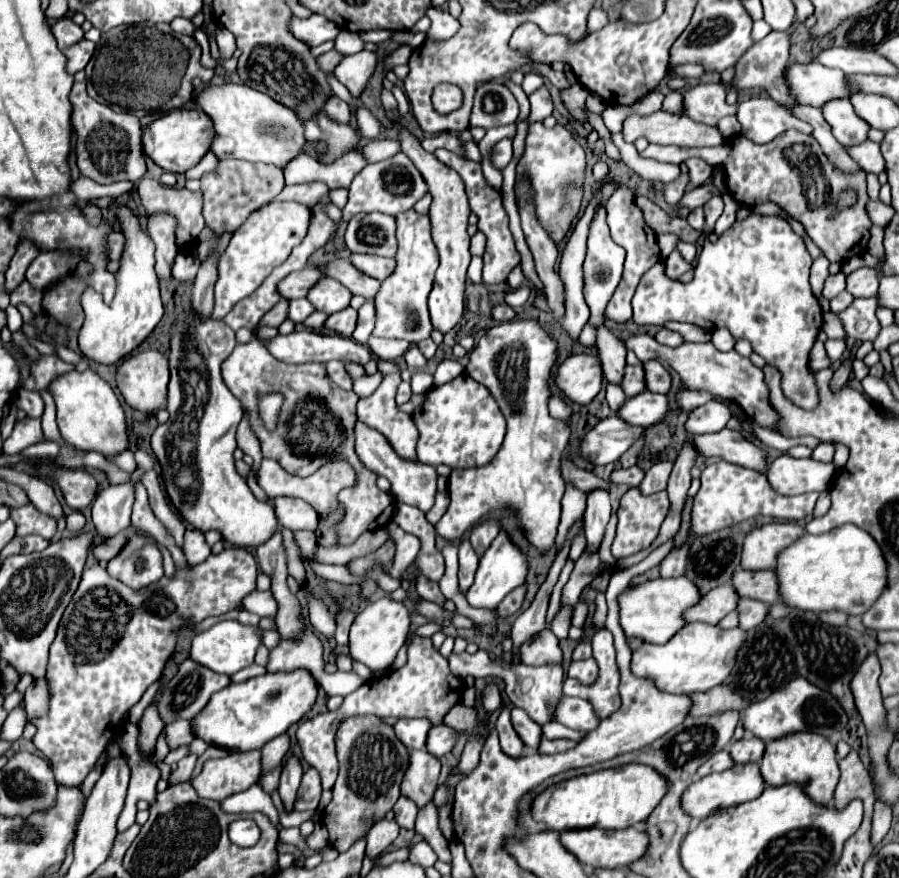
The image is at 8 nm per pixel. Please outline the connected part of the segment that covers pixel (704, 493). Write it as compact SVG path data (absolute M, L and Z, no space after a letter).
M716 461L706 467L700 476L701 486L693 499L691 512L690 534L684 541L684 545L676 547L676 555L666 555L660 563L660 577L678 577L686 573L686 561L688 561L688 551L694 539L716 533L718 529L738 525L744 519L752 519L758 515L764 517L774 517L774 519L786 519L786 521L798 521L808 517L814 511L814 505L818 501L818 493L808 493L808 495L796 495L796 497L786 497L780 495L772 489L772 485L766 481L766 475L732 465L726 461Z

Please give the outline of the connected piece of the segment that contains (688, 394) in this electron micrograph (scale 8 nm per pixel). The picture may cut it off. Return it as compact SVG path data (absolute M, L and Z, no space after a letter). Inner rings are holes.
M682 389L680 391L680 395L678 395L678 401L680 401L680 407L682 409L694 409L694 407L700 407L700 405L704 405L706 401L710 401L710 399L714 399L714 397L710 397L708 393L704 393L704 391L690 391L690 389Z

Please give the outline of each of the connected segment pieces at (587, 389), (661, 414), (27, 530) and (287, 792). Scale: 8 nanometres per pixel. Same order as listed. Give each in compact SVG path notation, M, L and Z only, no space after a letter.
M578 353L570 355L558 367L558 387L566 395L566 399L588 405L602 389L602 365L598 365L598 355Z
M644 391L638 397L628 399L624 407L618 411L618 415L630 425L640 425L648 429L648 427L662 423L668 411L670 411L670 403L666 395Z
M26 505L10 511L14 521L18 523L18 535L40 535L50 541L56 533L56 521L44 513L40 513L34 505Z
M288 755L288 759L284 761L284 771L282 771L282 777L280 777L280 797L286 805L286 809L290 811L292 809L292 803L296 799L296 791L300 787L300 781L302 781L302 763L296 755Z

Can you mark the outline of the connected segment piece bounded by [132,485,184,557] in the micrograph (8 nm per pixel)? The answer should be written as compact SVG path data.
M138 485L136 487L136 503L134 503L134 511L132 511L132 527L134 529L140 529L140 531L146 531L150 533L160 545L164 545L172 557L178 557L178 555L184 555L182 549L176 545L172 533L164 527L162 521L158 521L148 505L148 495L146 495L146 489L144 485Z

